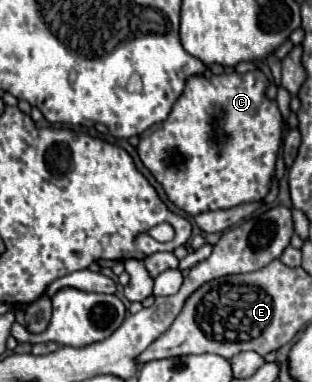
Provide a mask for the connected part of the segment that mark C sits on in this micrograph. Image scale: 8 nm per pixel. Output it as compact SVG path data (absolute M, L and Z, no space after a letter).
M259 69L249 73L233 71L229 75L211 75L211 79L195 75L187 81L185 91L173 105L169 117L141 135L137 145L139 159L157 183L161 183L169 201L177 209L195 217L203 211L231 209L267 197L283 139L283 115L277 109L277 101L267 97L267 85L269 81Z

